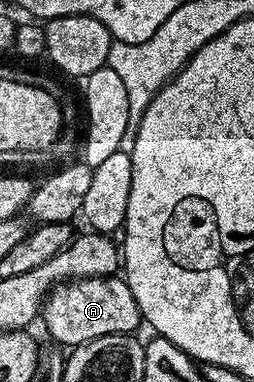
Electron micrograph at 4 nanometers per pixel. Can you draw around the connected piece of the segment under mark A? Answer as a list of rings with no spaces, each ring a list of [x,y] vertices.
[[[119,275],[92,276],[88,280],[69,280],[55,285],[42,309],[42,321],[60,344],[75,346],[103,336],[123,336],[141,327],[142,317],[127,280]]]

